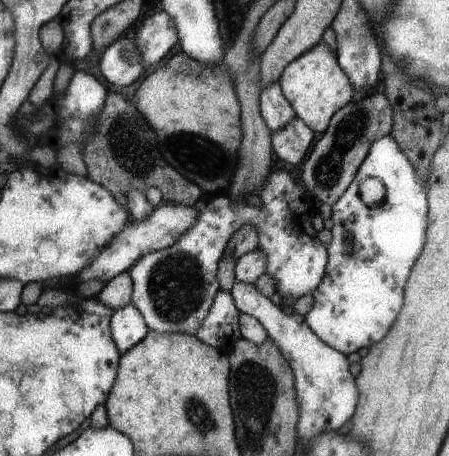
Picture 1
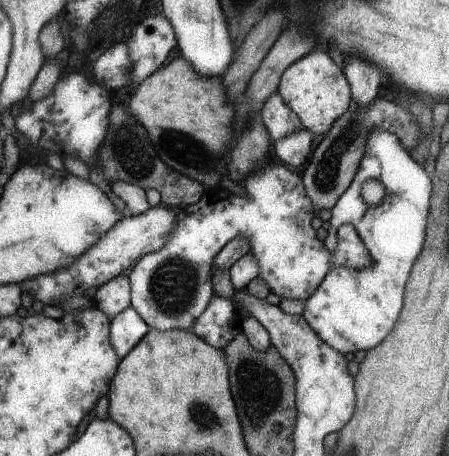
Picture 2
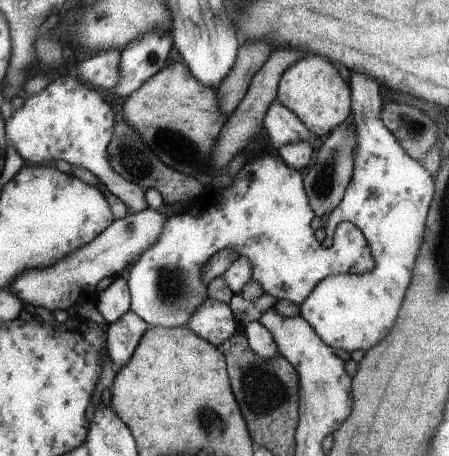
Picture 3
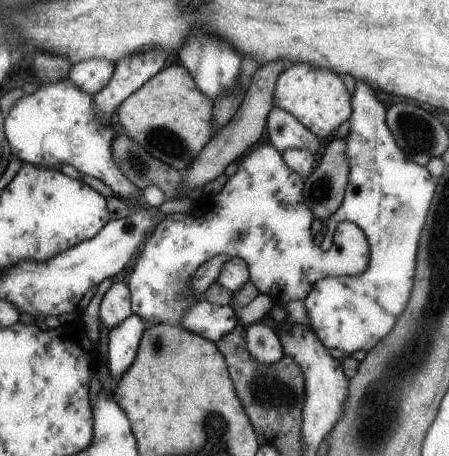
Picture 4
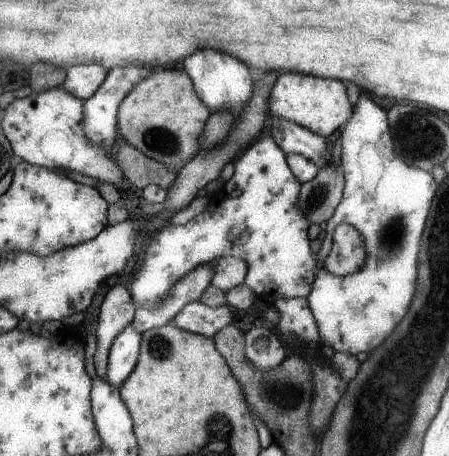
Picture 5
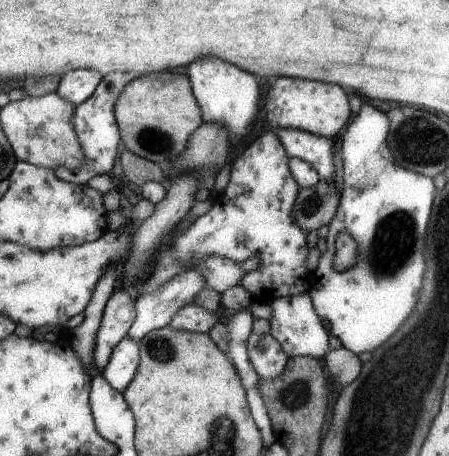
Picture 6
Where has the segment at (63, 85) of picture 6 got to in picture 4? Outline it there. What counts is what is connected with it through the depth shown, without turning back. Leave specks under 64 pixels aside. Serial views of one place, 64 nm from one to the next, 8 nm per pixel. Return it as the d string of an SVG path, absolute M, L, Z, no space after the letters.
M91 58L91 60L85 60L85 62L73 64L67 72L67 82L73 88L77 88L77 90L81 90L89 96L95 96L107 84L113 68L115 66L107 60Z

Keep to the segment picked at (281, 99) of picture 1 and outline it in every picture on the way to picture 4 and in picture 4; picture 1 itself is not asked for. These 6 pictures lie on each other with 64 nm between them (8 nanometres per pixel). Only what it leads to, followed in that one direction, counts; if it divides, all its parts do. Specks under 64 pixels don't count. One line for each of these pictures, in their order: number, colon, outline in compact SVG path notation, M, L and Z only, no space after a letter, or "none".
2: M277 90L269 98L265 98L259 114L261 114L263 126L267 128L269 138L273 142L287 134L293 134L297 130L305 130L301 120L297 118L297 114L283 102L283 98Z
3: M273 100L267 108L267 112L263 116L263 128L275 150L289 142L299 142L299 140L313 142L313 136L299 122L299 118L291 110L283 108L277 100Z
4: M271 108L265 126L267 126L269 144L279 152L291 148L307 150L311 156L319 152L321 140L315 134L311 134L307 128L303 128L293 116L289 116L279 108Z

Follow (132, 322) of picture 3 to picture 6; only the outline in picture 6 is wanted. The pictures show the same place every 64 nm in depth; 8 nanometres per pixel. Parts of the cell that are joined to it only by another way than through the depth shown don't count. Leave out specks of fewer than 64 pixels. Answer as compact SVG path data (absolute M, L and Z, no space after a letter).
M123 336L119 340L109 356L107 366L99 372L99 376L119 394L123 394L125 386L131 384L131 378L135 376L139 368L139 342Z

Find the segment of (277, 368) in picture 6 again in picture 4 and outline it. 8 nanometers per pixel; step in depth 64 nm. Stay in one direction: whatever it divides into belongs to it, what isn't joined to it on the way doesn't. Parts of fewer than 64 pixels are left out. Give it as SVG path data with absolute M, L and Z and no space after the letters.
M249 324L245 330L245 342L249 356L257 364L275 364L285 356L277 332L265 324Z

